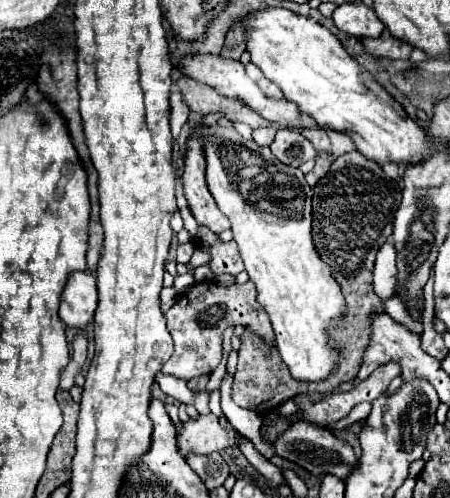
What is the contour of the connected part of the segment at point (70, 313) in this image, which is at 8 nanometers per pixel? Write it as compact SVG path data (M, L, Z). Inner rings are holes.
M88 271L72 273L62 291L60 319L72 329L78 331L86 329L86 325L90 325L94 319L98 299L100 295L98 295L96 279Z

